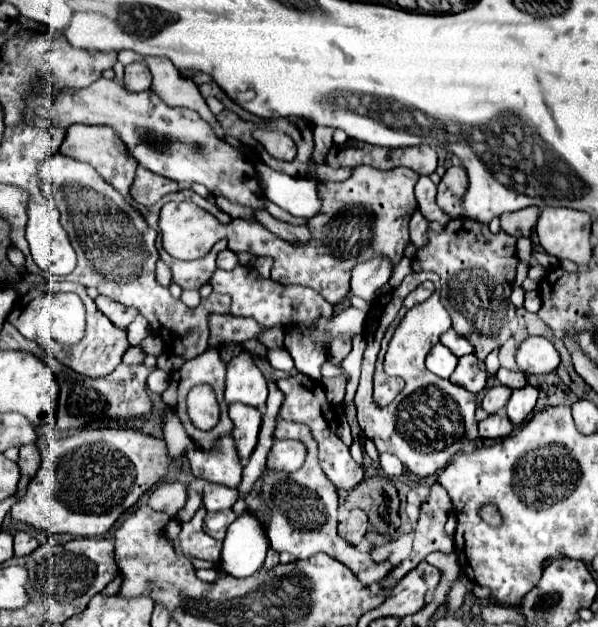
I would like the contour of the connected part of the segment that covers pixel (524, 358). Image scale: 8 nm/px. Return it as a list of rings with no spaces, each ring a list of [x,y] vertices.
[[[531,336],[517,350],[517,366],[525,374],[547,374],[559,366],[559,352],[541,336]]]

